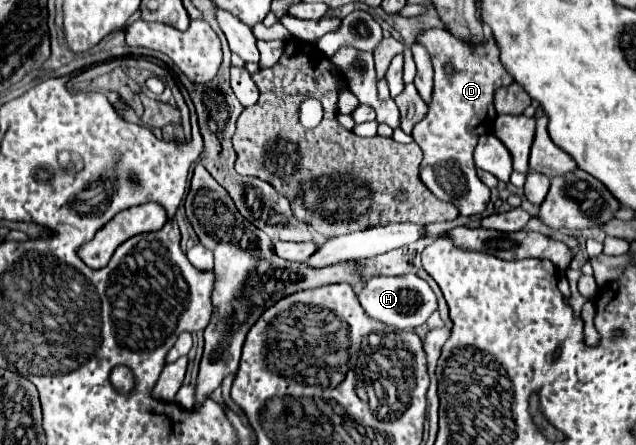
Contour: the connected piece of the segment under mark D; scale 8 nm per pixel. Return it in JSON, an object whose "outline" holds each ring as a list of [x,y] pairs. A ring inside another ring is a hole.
{"outline":[[[427,29],[419,35],[419,41],[427,47],[435,69],[435,93],[429,103],[429,111],[425,119],[414,126],[411,134],[423,149],[421,181],[435,197],[453,203],[461,215],[477,215],[485,211],[489,203],[489,189],[477,179],[473,149],[479,135],[491,133],[497,117],[493,107],[495,91],[511,85],[513,77],[503,69],[499,49],[493,49],[487,43],[477,49],[469,49],[443,29]],[[449,65],[453,67],[451,75],[447,73]]]}

